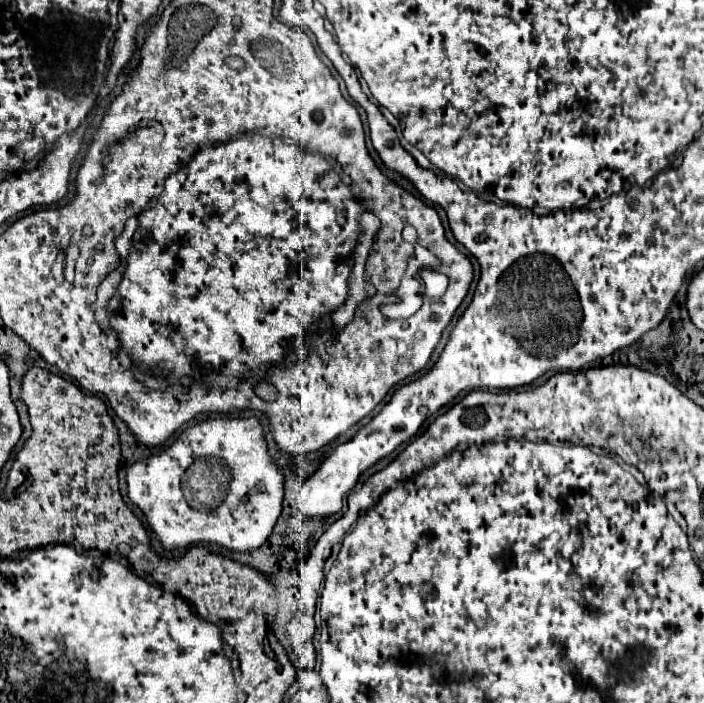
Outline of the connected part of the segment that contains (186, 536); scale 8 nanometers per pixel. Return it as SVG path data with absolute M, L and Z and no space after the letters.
M217 418L187 428L157 458L135 462L127 470L127 496L141 508L163 550L219 544L251 552L267 542L281 514L283 476L267 454L257 418Z

